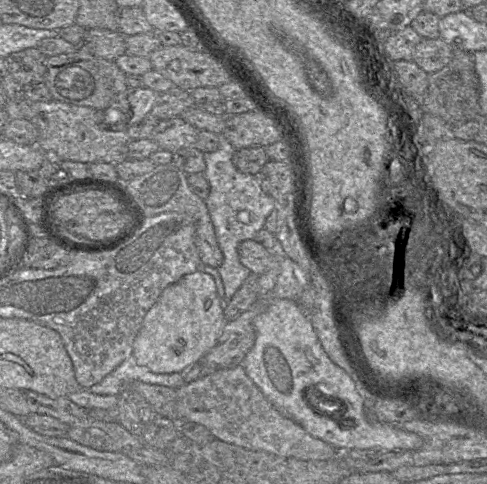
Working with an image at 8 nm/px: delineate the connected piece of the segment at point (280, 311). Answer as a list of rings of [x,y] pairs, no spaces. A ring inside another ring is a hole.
[[[273,299],[268,307],[253,321],[255,343],[242,361],[247,376],[263,393],[266,399],[282,414],[303,427],[310,435],[318,438],[338,452],[353,449],[375,449],[384,451],[418,450],[423,439],[396,425],[380,422],[370,423],[364,413],[364,400],[357,392],[353,379],[334,364],[323,349],[309,318],[296,301]]]

